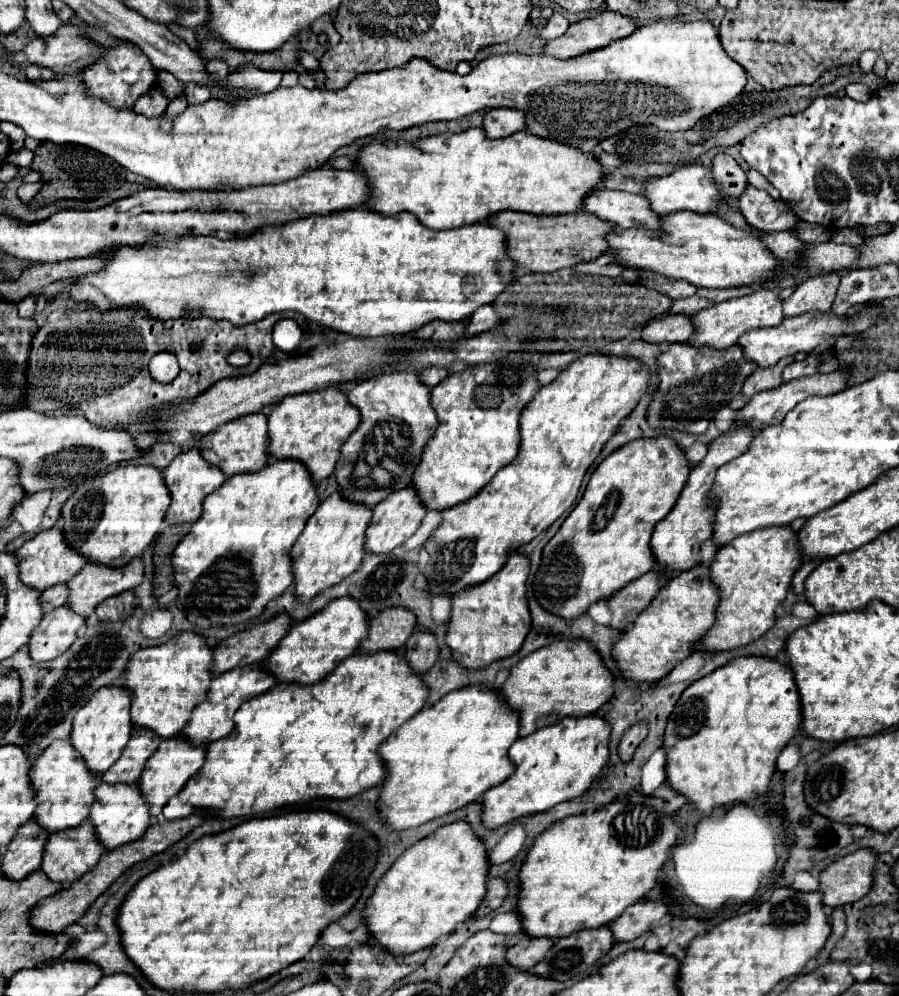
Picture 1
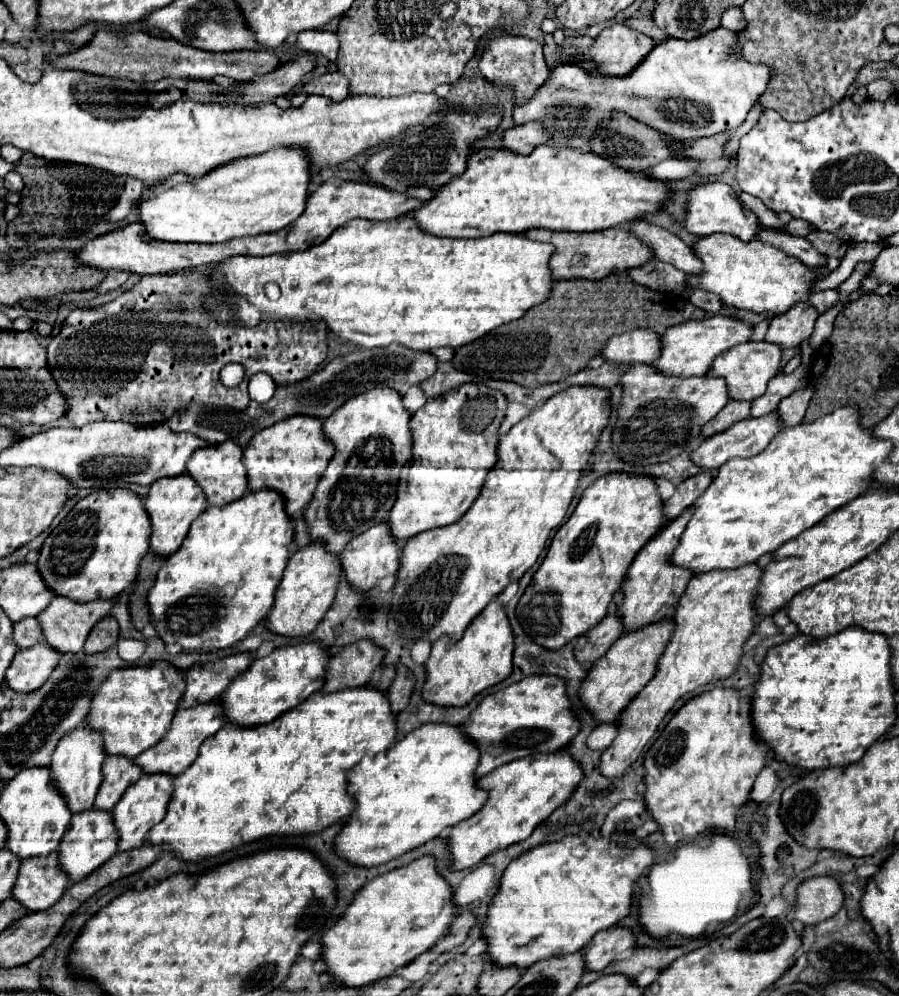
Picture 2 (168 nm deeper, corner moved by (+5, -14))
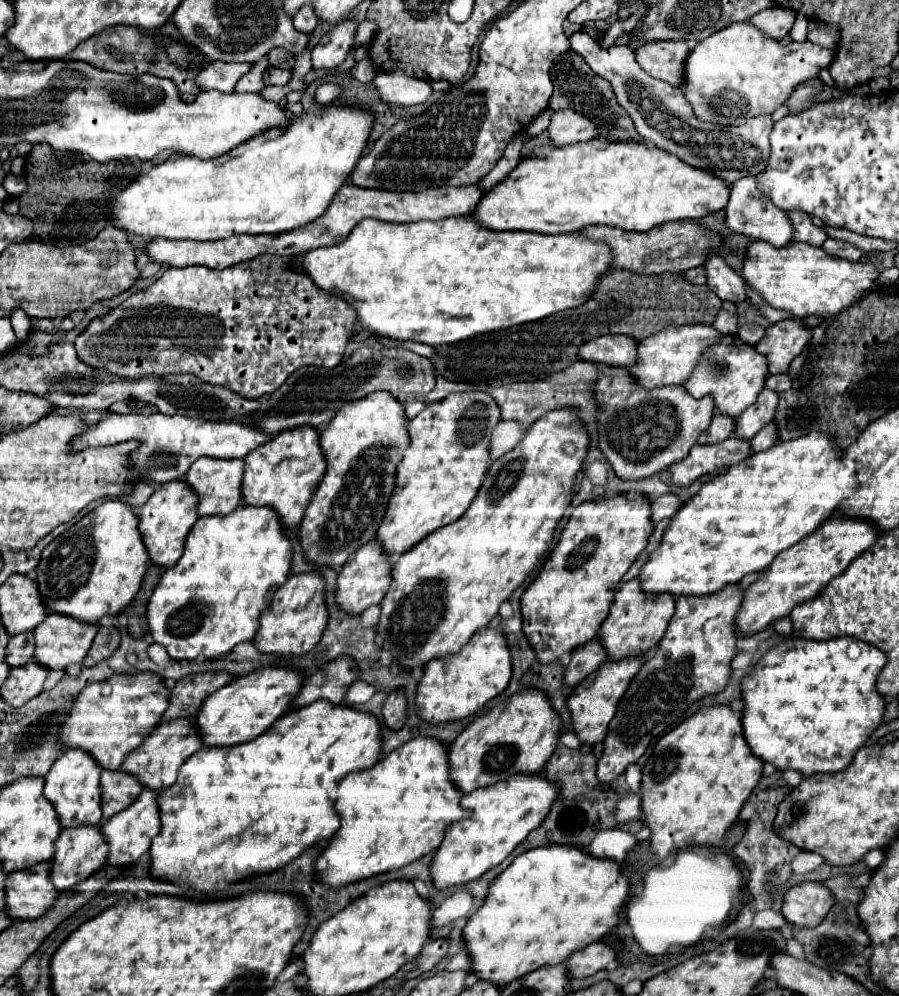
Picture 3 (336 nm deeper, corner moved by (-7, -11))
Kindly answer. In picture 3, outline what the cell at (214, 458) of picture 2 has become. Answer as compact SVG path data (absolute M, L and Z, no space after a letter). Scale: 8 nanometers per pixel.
M200 458L186 474L186 484L198 496L198 516L218 516L228 514L242 502L242 474L244 474L244 460L212 460Z

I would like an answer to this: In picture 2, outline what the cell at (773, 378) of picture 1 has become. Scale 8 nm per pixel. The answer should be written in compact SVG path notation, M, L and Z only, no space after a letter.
M730 401L714 419L710 419L710 421L704 425L702 435L704 435L704 437L716 435L716 433L728 429L732 423L750 417L750 413L752 413L750 401Z

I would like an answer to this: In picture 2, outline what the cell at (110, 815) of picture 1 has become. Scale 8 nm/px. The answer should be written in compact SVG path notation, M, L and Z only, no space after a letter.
M82 811L80 815L72 815L70 829L66 831L58 851L60 851L60 867L66 871L72 881L82 881L86 875L104 865L114 853L118 853L118 837L120 831L112 825L112 811Z

